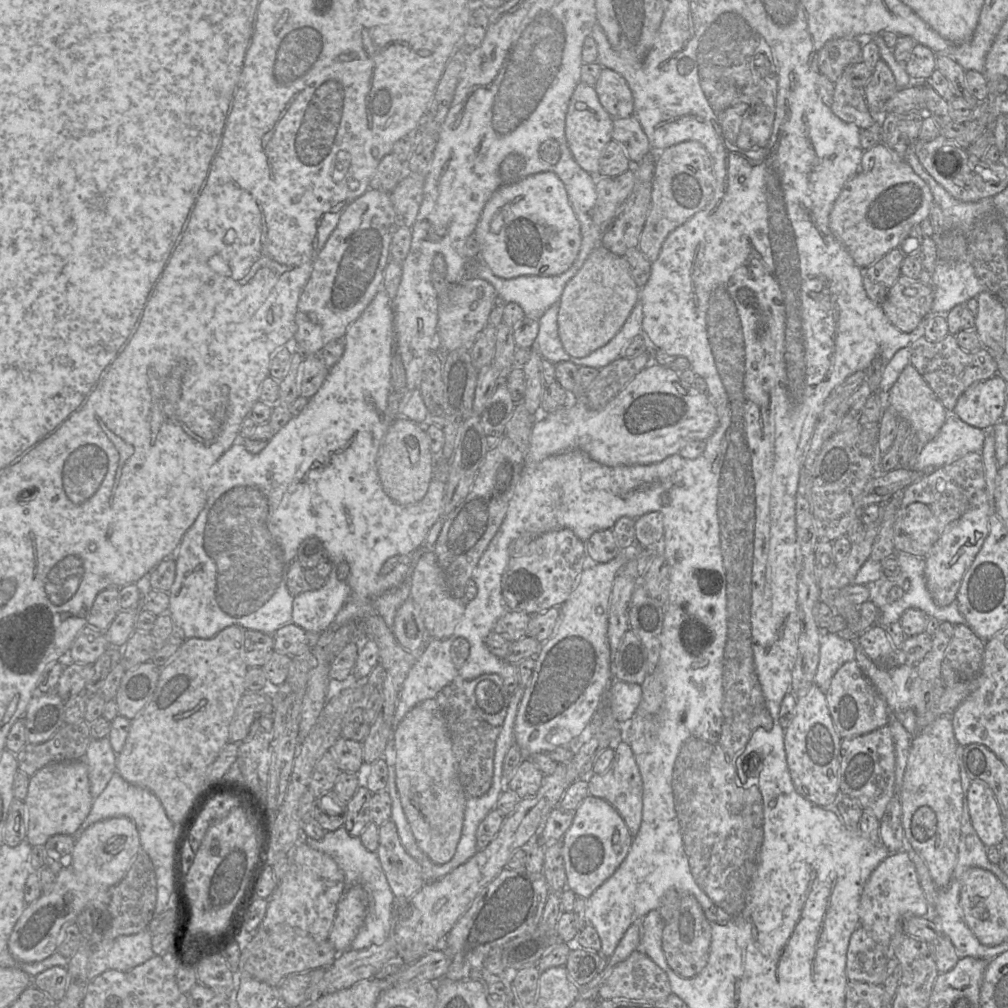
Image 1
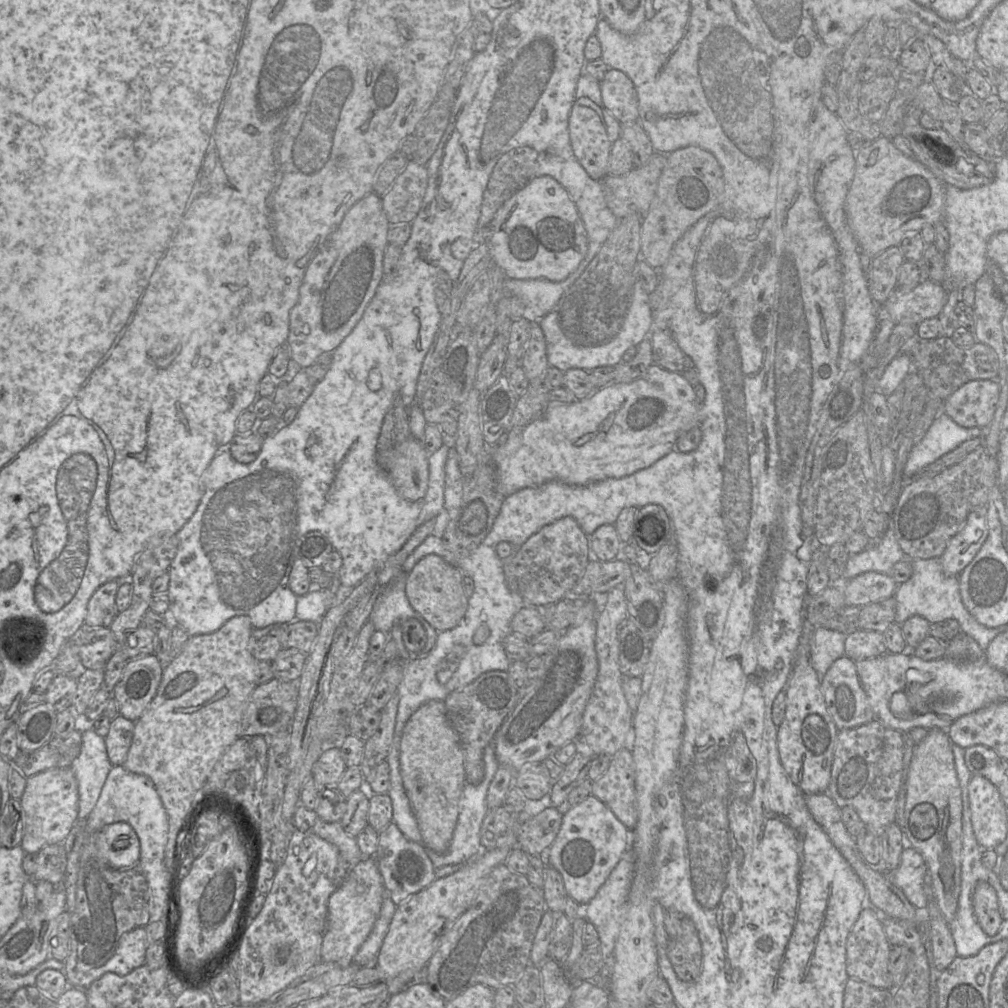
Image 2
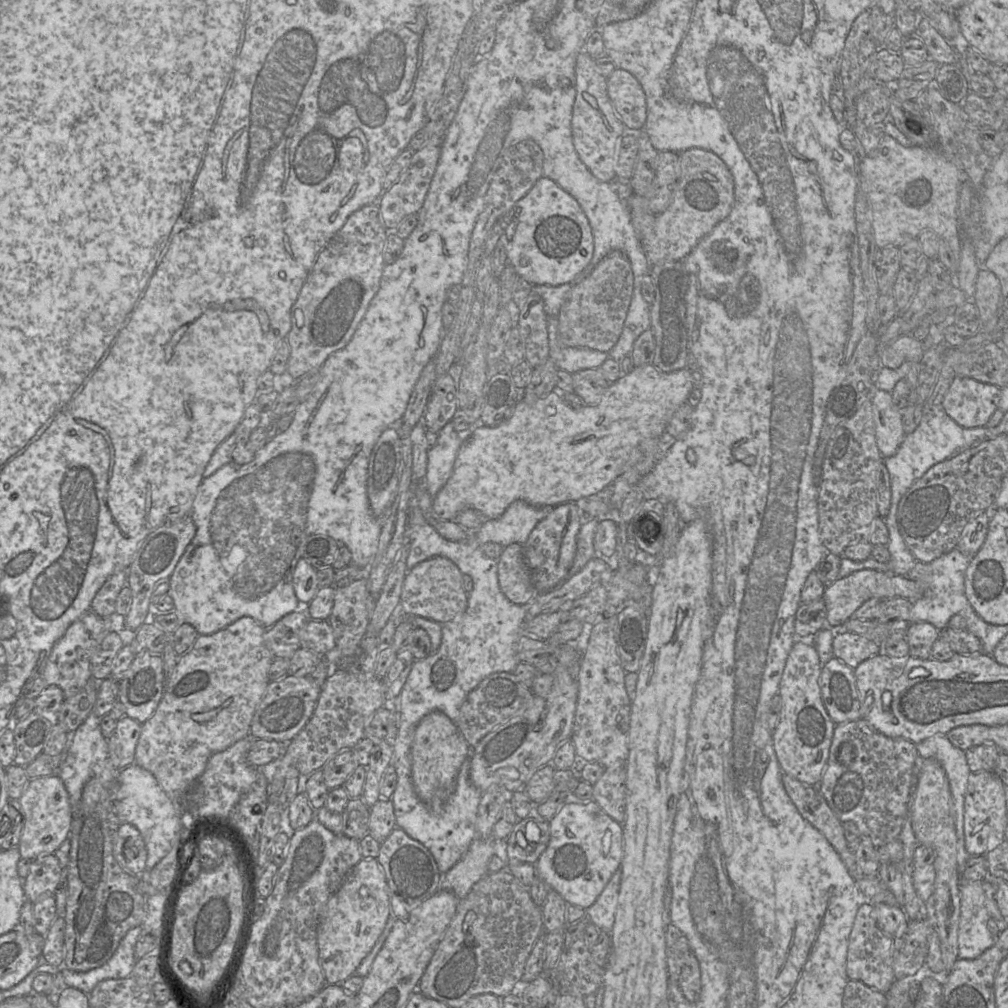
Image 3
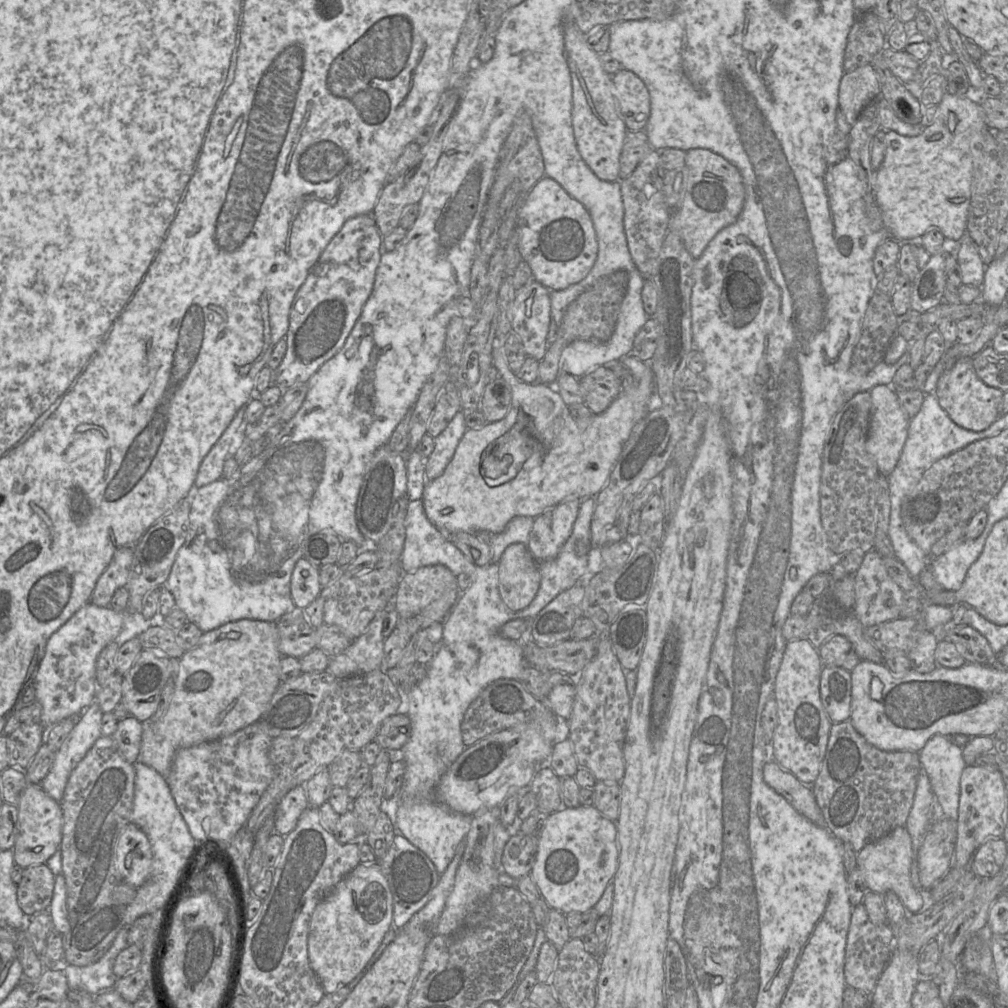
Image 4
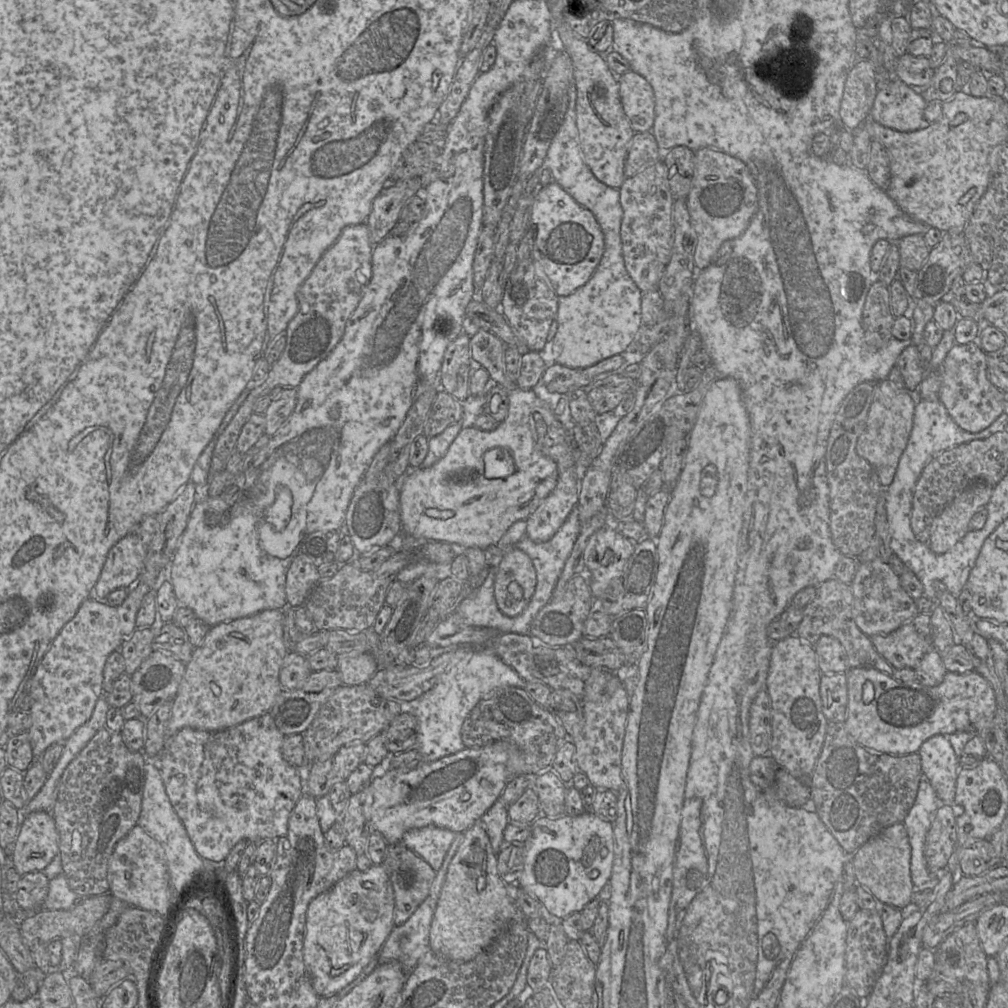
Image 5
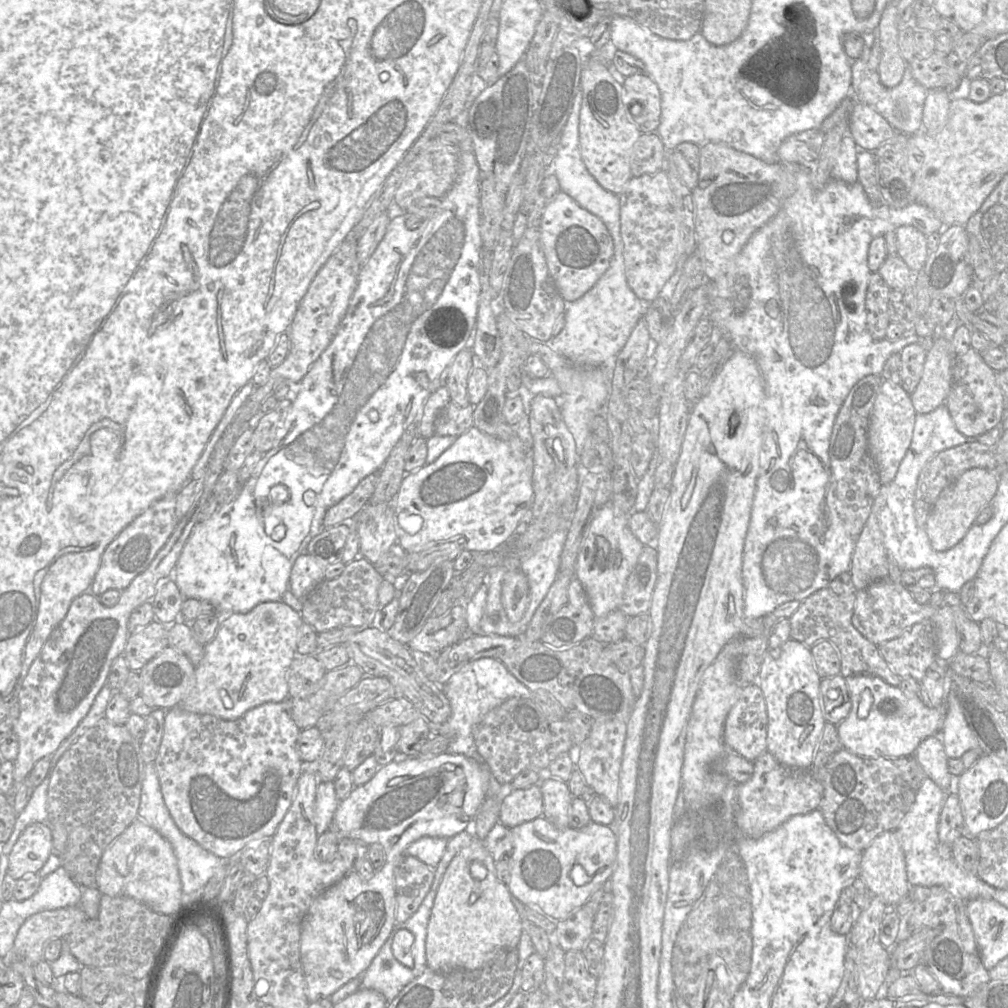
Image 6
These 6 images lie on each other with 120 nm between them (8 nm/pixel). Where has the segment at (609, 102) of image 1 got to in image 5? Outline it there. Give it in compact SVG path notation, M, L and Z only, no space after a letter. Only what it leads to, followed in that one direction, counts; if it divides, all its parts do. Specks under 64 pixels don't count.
M633 70L621 75L619 95L635 133L651 131L655 119L655 95L651 84Z

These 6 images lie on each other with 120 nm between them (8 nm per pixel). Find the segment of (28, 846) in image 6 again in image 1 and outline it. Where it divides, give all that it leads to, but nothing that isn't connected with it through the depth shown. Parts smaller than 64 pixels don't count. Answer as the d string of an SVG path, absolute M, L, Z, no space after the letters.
M83 759L51 763L30 776L23 800L27 812L26 841L31 846L44 845L53 835L74 835L91 810L87 765Z

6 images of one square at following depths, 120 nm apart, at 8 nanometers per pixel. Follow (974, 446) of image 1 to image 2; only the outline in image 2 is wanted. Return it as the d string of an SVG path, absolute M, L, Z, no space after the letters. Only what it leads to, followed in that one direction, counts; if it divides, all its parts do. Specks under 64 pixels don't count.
M944 411L940 412L923 439L912 447L904 469L905 477L908 480L915 478L923 468L941 456L979 436L983 436L983 429L962 427Z

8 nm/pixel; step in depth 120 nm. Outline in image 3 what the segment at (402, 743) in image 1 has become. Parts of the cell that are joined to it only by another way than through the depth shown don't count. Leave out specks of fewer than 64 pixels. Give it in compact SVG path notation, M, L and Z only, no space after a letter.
M433 711L424 716L411 745L412 780L418 797L429 807L440 808L454 792L459 770L471 750L455 722L444 713Z

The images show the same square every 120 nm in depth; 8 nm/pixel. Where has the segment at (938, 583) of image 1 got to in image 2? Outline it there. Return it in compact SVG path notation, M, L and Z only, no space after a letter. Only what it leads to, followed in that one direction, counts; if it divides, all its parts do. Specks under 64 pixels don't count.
M987 506L973 510L964 526L952 537L940 557L943 571L948 576L959 576L974 559L988 537Z

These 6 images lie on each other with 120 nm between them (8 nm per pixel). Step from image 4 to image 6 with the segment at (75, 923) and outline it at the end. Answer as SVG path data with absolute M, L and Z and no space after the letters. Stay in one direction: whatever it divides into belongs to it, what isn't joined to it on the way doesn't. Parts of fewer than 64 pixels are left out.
M102 718L92 728L88 729L58 760L49 782L47 793L47 823L50 829L60 826L65 835L64 853L59 856L61 866L67 871L72 880L81 888L96 887L96 871L105 849L120 836L128 826L138 817L142 785L145 776L145 763L142 758L140 741L136 740L125 725L116 725L107 718Z

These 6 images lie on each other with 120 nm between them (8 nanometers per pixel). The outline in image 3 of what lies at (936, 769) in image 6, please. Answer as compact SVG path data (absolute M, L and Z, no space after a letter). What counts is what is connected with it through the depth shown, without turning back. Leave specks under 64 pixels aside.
M935 734L916 744L918 755L923 758L934 758L943 767L951 791L954 820L957 836L957 863L961 876L964 866L963 836L964 827L964 800L970 774L965 751L955 747L947 739L946 734Z

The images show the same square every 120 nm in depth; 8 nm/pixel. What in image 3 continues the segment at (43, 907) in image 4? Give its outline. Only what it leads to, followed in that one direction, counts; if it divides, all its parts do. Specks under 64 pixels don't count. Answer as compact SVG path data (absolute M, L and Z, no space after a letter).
M47 854L33 860L30 872L23 880L26 900L35 904L49 896L54 896L60 885L61 868L55 854Z

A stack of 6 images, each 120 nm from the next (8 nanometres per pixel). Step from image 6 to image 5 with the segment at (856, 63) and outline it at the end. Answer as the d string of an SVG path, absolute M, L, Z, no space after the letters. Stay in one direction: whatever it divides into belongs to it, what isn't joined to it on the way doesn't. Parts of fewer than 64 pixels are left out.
M896 76L878 79L870 119L900 132L911 132L921 129L926 106L923 96Z

